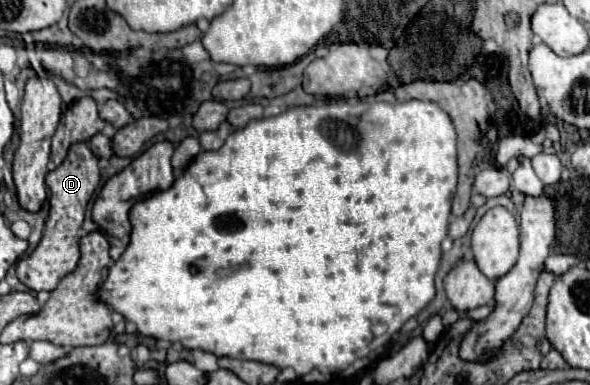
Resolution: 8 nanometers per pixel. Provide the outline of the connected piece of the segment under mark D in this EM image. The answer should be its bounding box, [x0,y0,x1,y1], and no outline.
[17,143,101,291]

